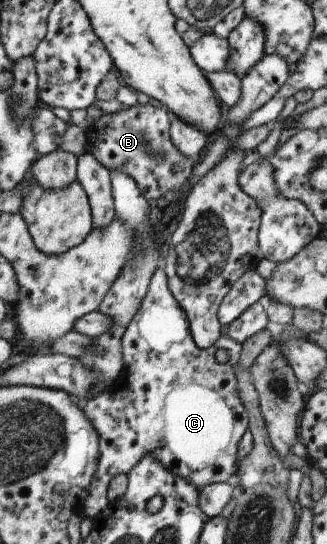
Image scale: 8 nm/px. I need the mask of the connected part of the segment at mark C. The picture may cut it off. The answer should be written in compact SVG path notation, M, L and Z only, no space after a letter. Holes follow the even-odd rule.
M162 265L158 266L156 272L152 275L150 284L143 298L142 302L142 326L140 326L142 344L122 344L122 354L124 368L120 376L116 378L116 382L111 384L111 386L106 390L106 392L100 393L98 396L91 398L82 407L86 418L91 420L94 430L99 436L99 457L96 474L94 474L91 482L87 486L88 496L86 496L83 504L83 515L85 517L90 517L95 519L98 514L100 514L109 503L107 498L108 486L112 482L112 478L116 478L118 474L128 474L146 454L150 454L152 458L157 458L158 462L162 463L162 466L166 467L166 470L170 470L172 474L178 475L178 478L185 478L186 482L193 483L199 489L202 489L206 485L214 483L228 483L235 482L236 470L238 469L238 450L239 442L242 436L249 431L249 416L242 400L239 396L237 388L237 378L234 374L234 367L239 364L239 356L241 352L241 344L238 344L235 340L230 338L226 331L224 331L224 336L222 334L219 339L212 344L212 346L202 349L196 346L193 338L191 337L191 332L189 328L189 322L187 320L187 314L185 310L178 304L178 301L174 298L174 295L170 292L168 288L168 281L166 274L164 274L164 269ZM218 350L224 350L226 352L226 362L218 362L216 360L216 354Z

